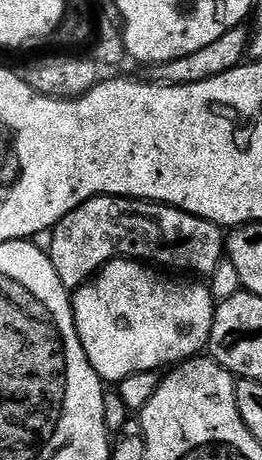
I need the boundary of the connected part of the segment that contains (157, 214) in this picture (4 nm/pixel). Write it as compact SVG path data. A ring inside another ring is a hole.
M100 194L99 197L91 198L73 212L69 212L50 231L50 238L51 263L61 284L69 292L78 290L85 280L102 270L113 258L134 258L137 262L154 264L159 268L183 266L188 262L191 266L200 265L199 270L203 276L210 276L213 268L217 268L217 264L225 256L225 234L215 222L198 218L175 206L167 206L164 202L145 202L141 198L116 198L113 194Z

